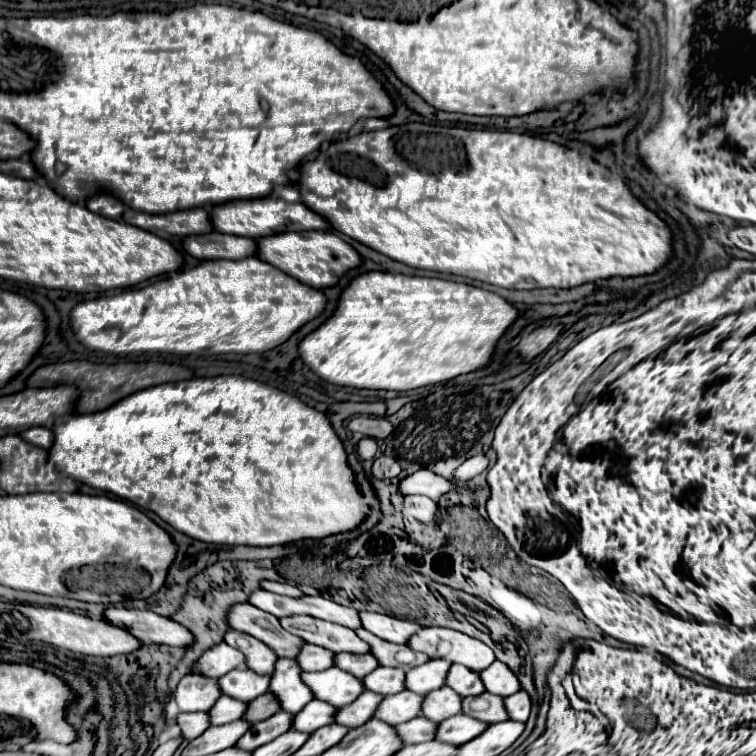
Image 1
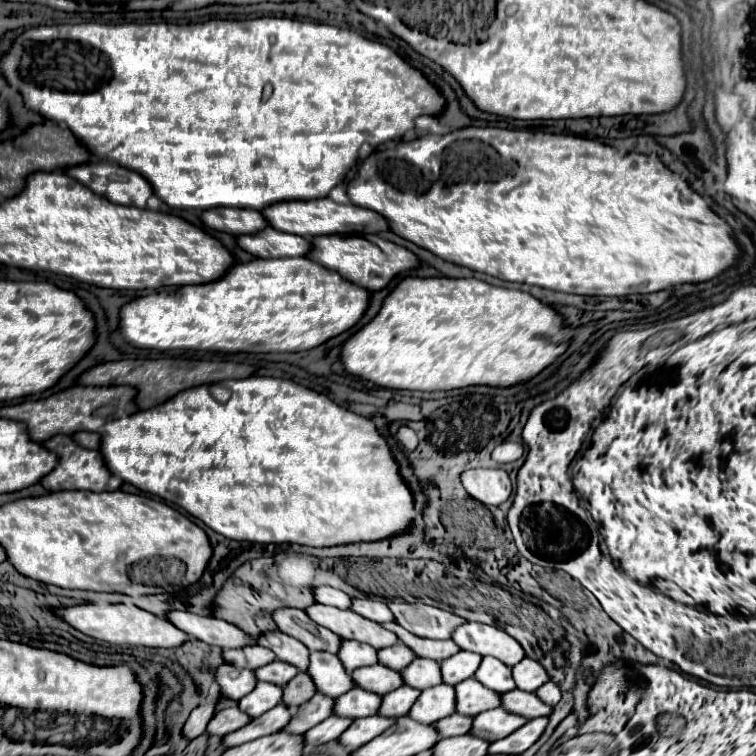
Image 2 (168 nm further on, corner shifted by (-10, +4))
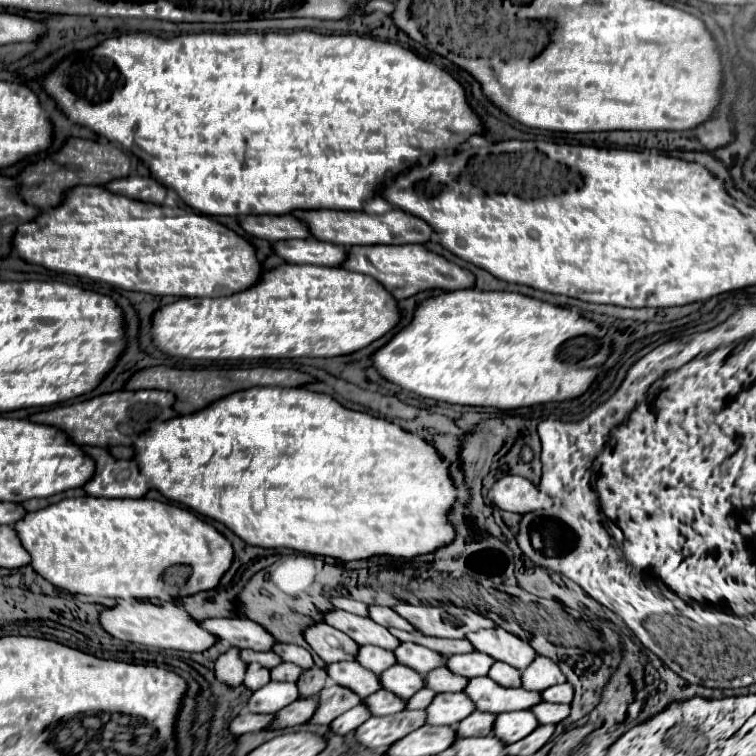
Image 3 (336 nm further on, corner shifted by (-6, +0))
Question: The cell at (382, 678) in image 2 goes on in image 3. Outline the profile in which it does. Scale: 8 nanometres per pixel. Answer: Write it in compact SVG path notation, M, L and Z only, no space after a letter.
M402 665L388 667L384 673L380 673L380 685L382 685L382 689L398 695L400 699L410 699L410 695L414 695L414 691L424 687L422 675L418 675L416 671L410 671L408 667L402 667Z

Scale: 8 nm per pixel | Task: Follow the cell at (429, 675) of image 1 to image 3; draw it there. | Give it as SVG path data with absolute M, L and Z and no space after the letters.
M472 651L472 653L466 653L466 655L452 655L452 657L446 659L446 667L452 673L462 675L466 679L486 675L488 669L492 667L492 663L494 663L492 657L478 653L478 651Z

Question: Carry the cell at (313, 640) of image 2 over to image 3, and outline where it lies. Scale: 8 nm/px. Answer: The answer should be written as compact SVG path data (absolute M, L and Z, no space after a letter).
M326 623L310 625L304 629L302 635L304 641L316 651L316 655L326 663L352 661L358 651L358 645L348 635Z

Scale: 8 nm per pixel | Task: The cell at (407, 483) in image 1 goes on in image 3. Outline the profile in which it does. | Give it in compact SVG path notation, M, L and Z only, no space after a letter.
M504 475L496 479L490 495L498 509L514 513L532 511L538 507L550 507L550 503L554 503L548 495L542 495L536 485L518 475Z

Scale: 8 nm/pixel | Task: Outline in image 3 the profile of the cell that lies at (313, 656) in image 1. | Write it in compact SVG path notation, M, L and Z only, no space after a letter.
M362 645L358 649L358 653L356 653L356 661L364 669L368 669L368 671L372 671L376 675L380 675L384 669L388 669L390 665L396 663L392 651L386 651L386 649L374 647L374 645Z

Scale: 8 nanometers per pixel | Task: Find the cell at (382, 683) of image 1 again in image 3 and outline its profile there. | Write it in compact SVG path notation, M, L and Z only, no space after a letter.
M436 667L434 671L426 673L424 683L434 693L442 693L442 691L462 691L462 687L466 687L468 681L462 679L460 675L454 675L446 667Z

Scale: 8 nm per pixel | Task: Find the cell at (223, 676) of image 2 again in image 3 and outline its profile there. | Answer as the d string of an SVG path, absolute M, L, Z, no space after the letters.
M248 665L246 675L244 675L244 687L250 691L256 691L260 687L264 687L270 681L270 671L258 665Z

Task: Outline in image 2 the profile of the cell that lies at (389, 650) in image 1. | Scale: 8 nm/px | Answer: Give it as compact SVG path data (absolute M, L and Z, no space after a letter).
M396 622L382 623L382 626L394 632L408 647L412 647L414 653L420 655L420 657L428 657L428 659L434 659L434 661L444 661L444 659L448 659L450 655L454 655L454 653L460 651L460 647L458 647L452 639L448 639L448 641L434 641L434 639L414 637L413 634Z

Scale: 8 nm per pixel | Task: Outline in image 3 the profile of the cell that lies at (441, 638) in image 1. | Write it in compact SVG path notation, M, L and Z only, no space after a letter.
M480 629L474 633L468 633L466 639L472 643L472 647L480 653L490 655L496 661L510 663L514 669L524 669L530 665L536 657L534 649L528 645L528 641L504 631L504 629Z

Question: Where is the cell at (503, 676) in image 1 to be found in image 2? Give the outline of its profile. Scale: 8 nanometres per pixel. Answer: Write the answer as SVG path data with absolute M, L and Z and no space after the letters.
M524 657L518 665L512 667L512 677L516 681L516 687L522 691L534 691L546 681L550 681L550 675L546 675L546 669L538 661L528 657Z

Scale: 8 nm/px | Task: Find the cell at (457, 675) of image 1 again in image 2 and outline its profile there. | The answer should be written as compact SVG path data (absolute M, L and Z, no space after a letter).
M484 657L482 659L482 665L480 669L476 671L476 679L480 683L484 683L488 689L494 689L494 691L500 691L500 693L506 693L510 689L516 689L516 683L510 675L510 667L504 665L502 661L494 659L494 657Z

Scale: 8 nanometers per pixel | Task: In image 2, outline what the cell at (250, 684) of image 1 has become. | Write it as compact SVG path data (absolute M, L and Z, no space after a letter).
M272 661L272 663L256 669L258 681L268 681L268 683L276 683L276 685L286 685L296 673L298 673L298 669L284 661Z

